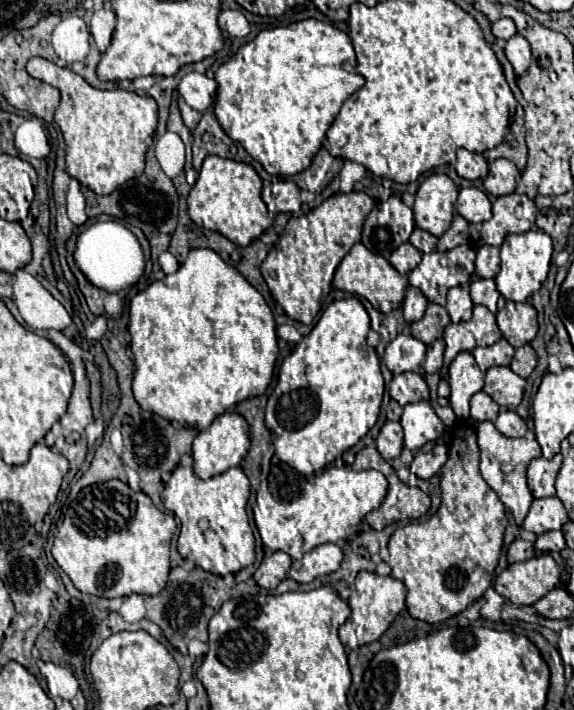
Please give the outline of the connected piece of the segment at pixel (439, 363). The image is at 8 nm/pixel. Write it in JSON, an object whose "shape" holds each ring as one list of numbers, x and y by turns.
{"shape":[[437,339,437,343,431,343,427,347,427,355,423,361,425,373,437,373,443,367,443,351,445,351,445,341]]}

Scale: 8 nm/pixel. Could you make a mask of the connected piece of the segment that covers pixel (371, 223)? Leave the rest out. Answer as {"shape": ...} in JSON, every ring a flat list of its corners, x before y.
{"shape":[[389,197,375,205,367,215,361,243,369,251,389,259,389,255,409,239,413,229,415,221,411,207,407,207,399,197]]}

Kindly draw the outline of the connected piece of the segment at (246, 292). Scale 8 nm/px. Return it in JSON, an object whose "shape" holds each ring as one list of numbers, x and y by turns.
{"shape":[[191,249,175,273,153,281,131,299,129,335,135,361,133,393,137,403,169,421,199,431,207,429,221,413,235,409,237,403,263,395,273,379,279,355,273,313,263,295,213,249]]}

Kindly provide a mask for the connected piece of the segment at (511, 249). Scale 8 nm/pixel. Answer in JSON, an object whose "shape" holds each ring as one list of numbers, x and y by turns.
{"shape":[[529,229,519,235,517,233,507,235,501,245,501,271,495,277,499,293,509,301,517,301,517,303,527,301,533,293,539,291,539,287,547,279,551,253,553,253,551,237,541,229]]}

